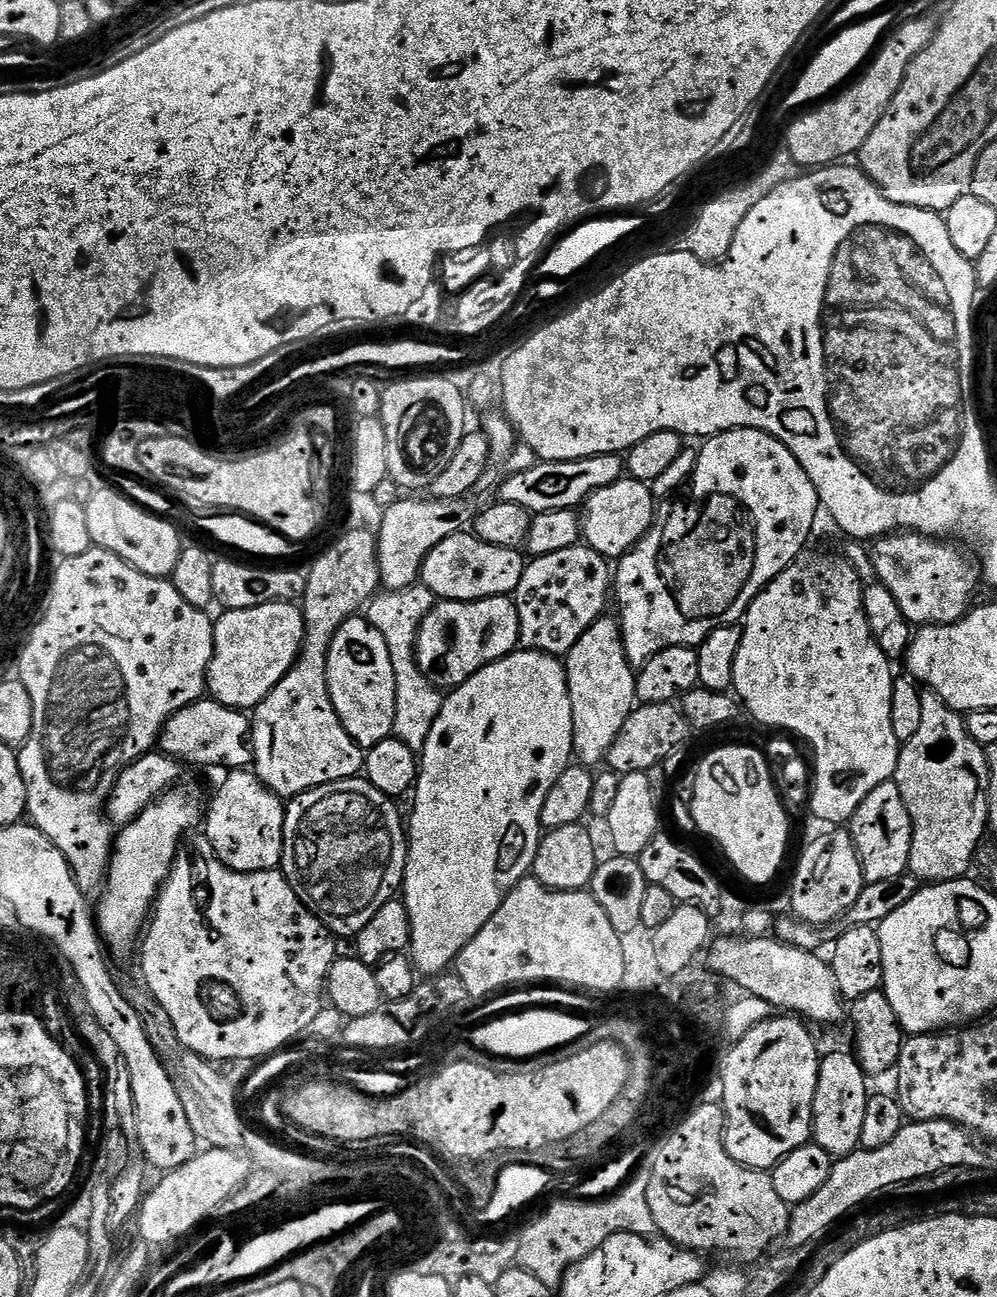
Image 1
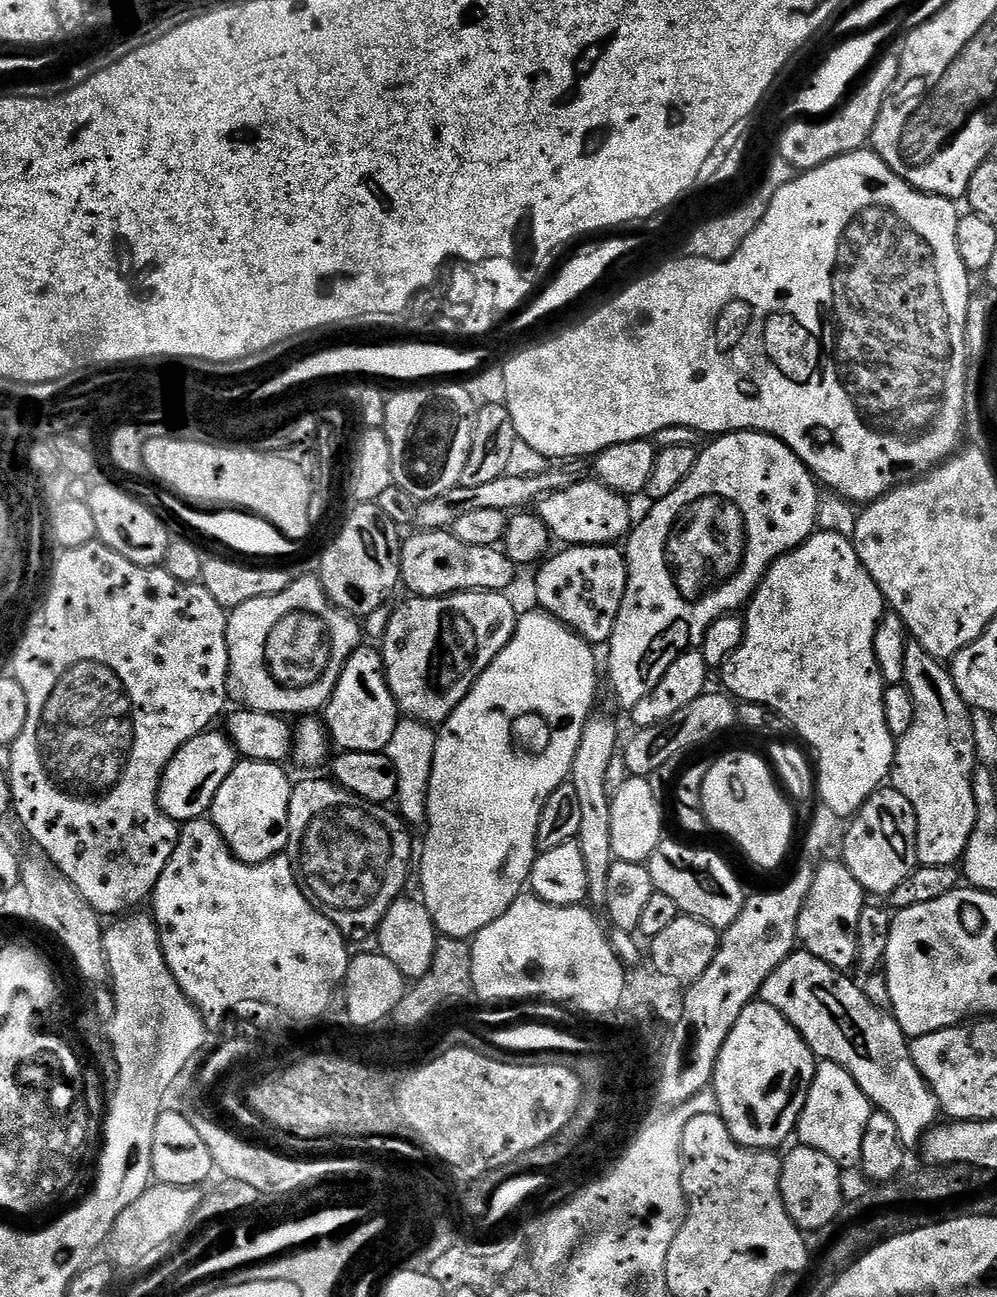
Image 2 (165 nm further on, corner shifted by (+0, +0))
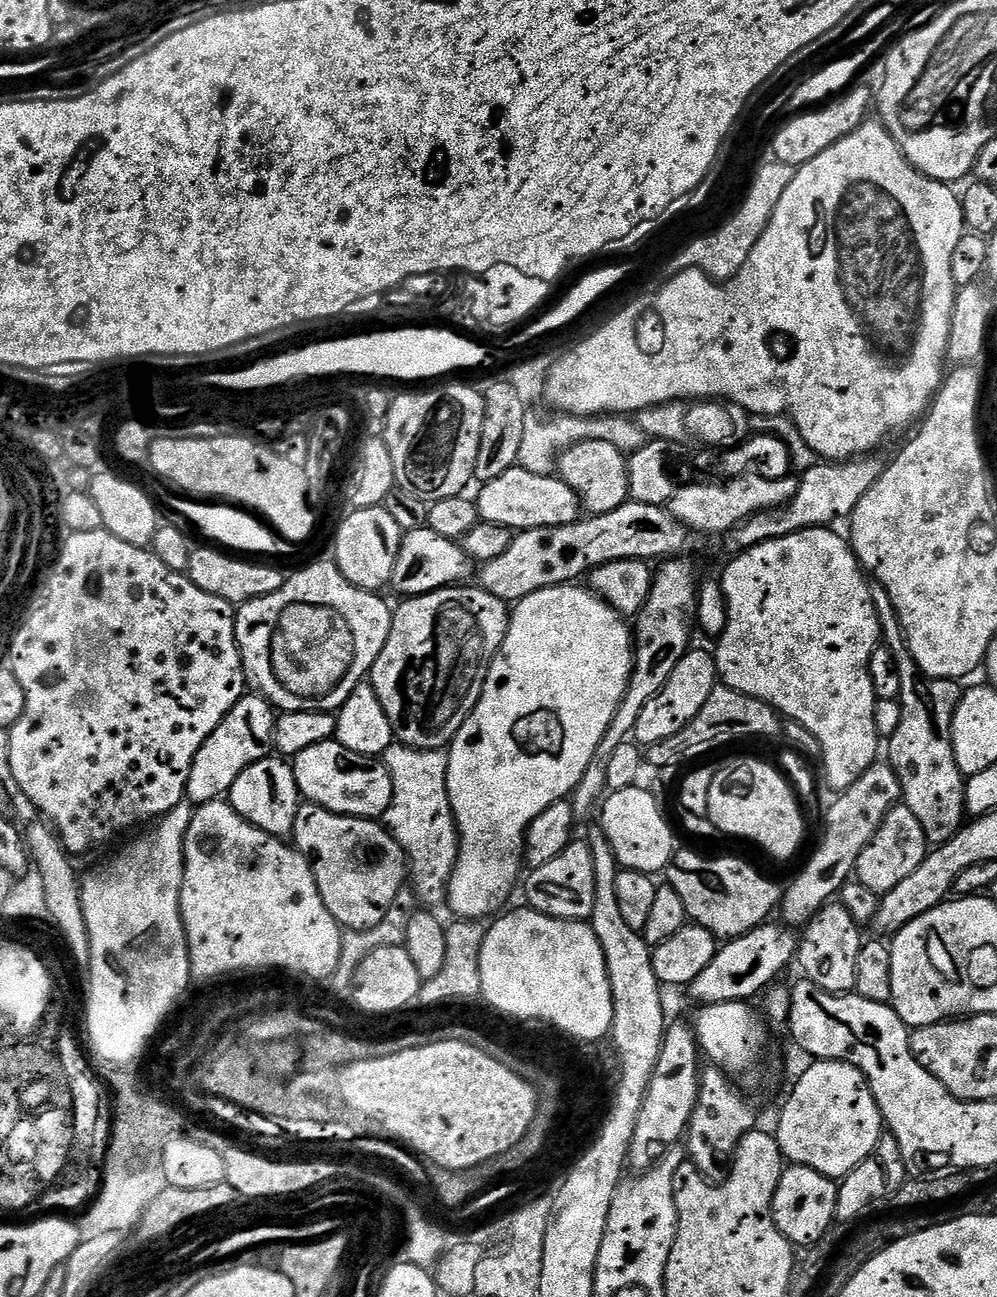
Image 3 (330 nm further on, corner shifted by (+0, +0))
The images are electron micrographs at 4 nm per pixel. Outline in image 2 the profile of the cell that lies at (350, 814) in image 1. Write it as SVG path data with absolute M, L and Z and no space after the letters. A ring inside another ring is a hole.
M325 778L293 783L288 829L287 855L296 872L296 881L312 905L330 918L349 942L375 936L386 910L390 910L392 903L407 889L404 887L408 884L408 871L414 868L414 848L412 852L412 840L404 821L391 807L358 798Z

